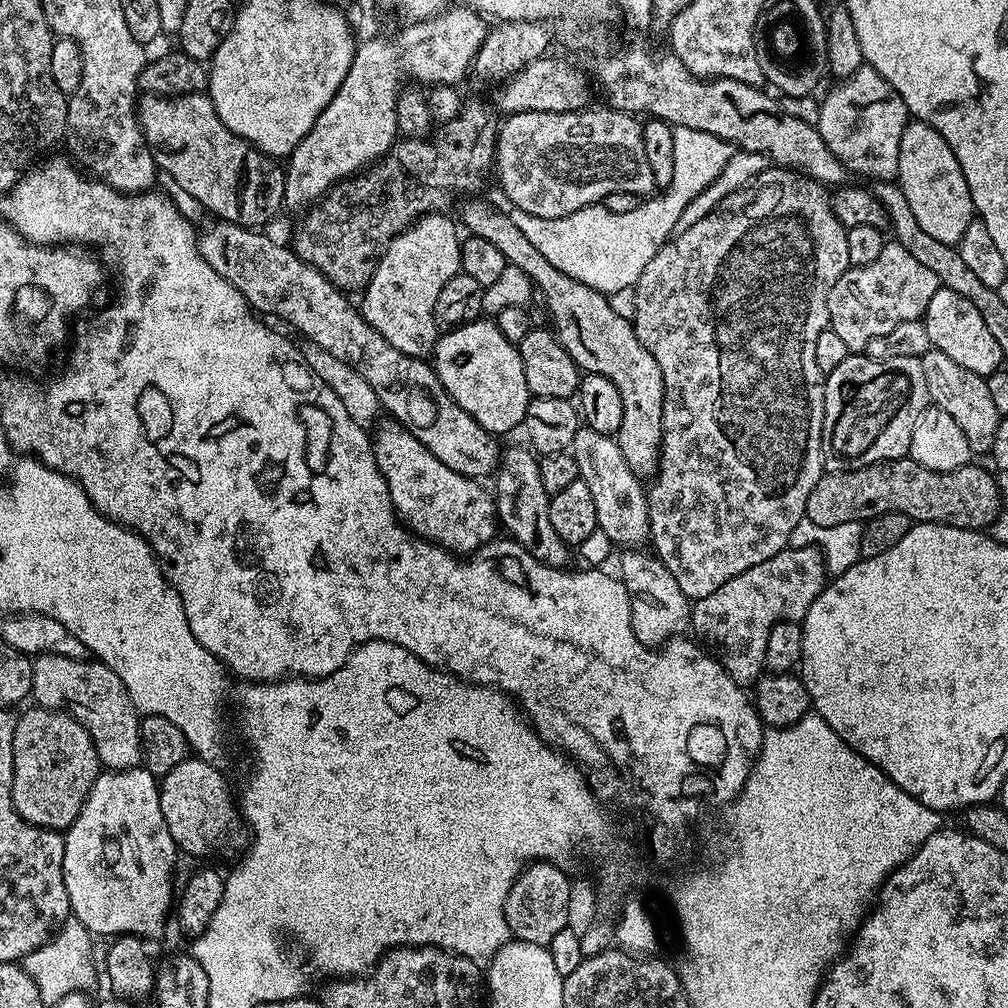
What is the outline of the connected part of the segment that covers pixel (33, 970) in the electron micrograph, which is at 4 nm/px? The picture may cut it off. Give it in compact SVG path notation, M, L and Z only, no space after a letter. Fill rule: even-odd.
M69 918L52 939L24 957L22 967L34 980L34 986L38 986L40 1000L45 1006L58 1002L58 998L66 998L66 994L71 992L91 989L96 980L96 972L92 969L92 940L93 933L82 926L82 922Z

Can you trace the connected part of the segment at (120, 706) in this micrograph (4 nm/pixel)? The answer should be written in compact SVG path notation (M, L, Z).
M39 655L32 660L31 699L41 708L66 710L90 734L105 769L121 772L141 767L144 749L140 746L141 713L133 704L122 678L95 659L71 660Z

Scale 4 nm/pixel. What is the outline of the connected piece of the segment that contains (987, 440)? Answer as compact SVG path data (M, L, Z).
M931 348L926 355L920 357L920 361L922 362L922 375L926 377L929 401L935 407L946 410L946 414L950 414L950 418L954 418L954 422L958 422L962 434L966 434L966 442L973 454L991 453L994 446L994 430L998 428L998 422L1002 418L998 414L998 410L994 410L994 402L990 399L990 386L987 379L974 374L974 370L966 370L966 366L958 366L958 362L953 362L948 355L942 354L942 350L937 348Z

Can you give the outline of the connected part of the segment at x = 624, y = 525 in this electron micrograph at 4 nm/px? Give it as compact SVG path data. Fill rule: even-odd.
M581 426L574 434L571 449L574 462L578 462L580 479L590 486L590 495L594 497L594 514L596 515L597 529L606 534L606 538L613 545L621 544L621 549L639 548L648 540L648 498L645 485L641 477L626 466L626 458L622 458L622 450L616 445L615 439L606 434L598 434L598 430Z

